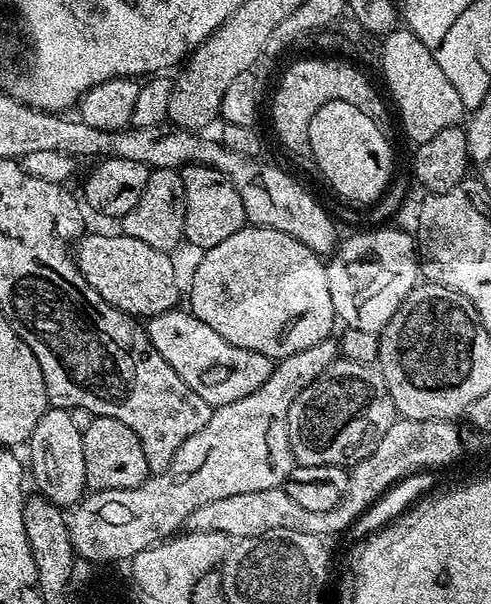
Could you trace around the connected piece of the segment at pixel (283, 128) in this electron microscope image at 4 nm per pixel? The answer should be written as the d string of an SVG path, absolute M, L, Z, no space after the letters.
M339 57L316 58L320 59L298 60L281 77L280 84L272 95L272 127L276 130L281 145L296 155L305 154L310 145L310 121L314 113L318 113L318 109L330 101L346 101L362 109L362 113L366 113L366 117L370 117L370 121L374 121L380 131L387 132L388 111L384 108L379 93L372 88L371 81L360 72L363 70Z

